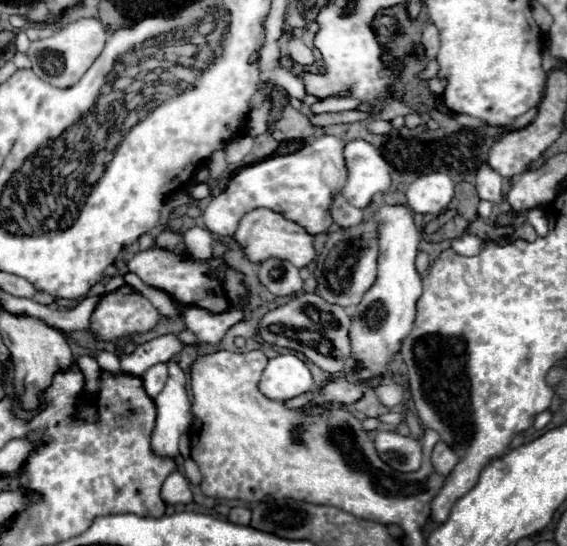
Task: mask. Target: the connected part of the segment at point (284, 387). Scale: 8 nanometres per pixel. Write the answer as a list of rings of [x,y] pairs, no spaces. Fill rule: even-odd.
[[[293,353],[277,355],[263,371],[259,389],[265,397],[287,401],[313,389],[313,377],[307,365]]]

